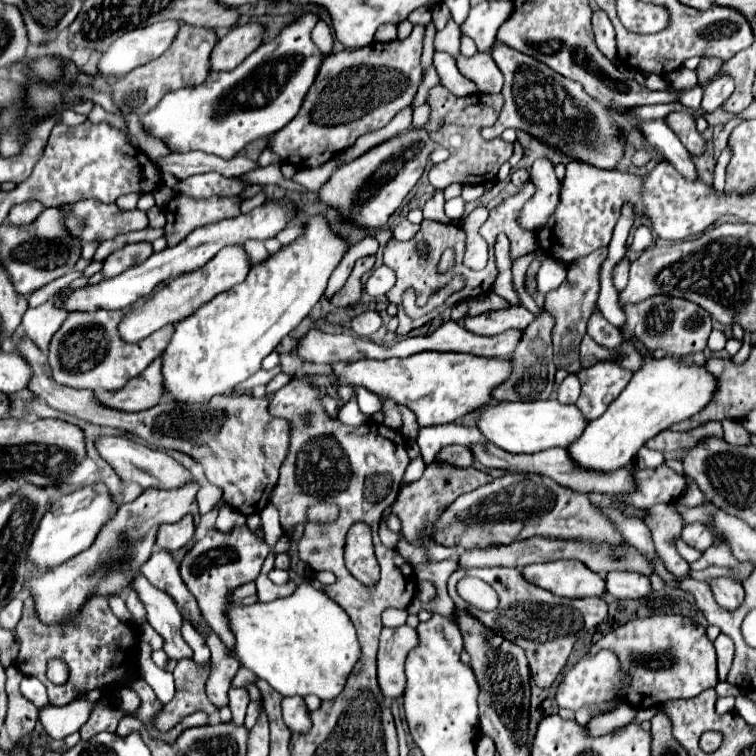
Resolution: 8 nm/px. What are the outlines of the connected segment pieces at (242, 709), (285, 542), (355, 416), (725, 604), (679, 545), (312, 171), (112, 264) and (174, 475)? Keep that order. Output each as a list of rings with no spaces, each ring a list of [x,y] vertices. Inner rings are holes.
[[[232,688],[230,690],[230,710],[232,710],[232,722],[242,726],[244,724],[244,716],[246,716],[246,706],[250,702],[248,690],[246,688]]]
[[[238,526],[232,532],[220,532],[212,528],[204,538],[196,540],[194,546],[186,552],[186,556],[180,562],[180,576],[188,590],[198,600],[198,606],[206,618],[206,622],[220,634],[220,638],[226,642],[226,646],[232,650],[232,634],[228,634],[228,626],[224,626],[224,616],[210,616],[212,612],[220,614],[224,606],[228,604],[226,594],[228,590],[234,590],[236,586],[244,582],[252,582],[268,556],[268,552],[287,553],[290,549],[290,539],[283,535],[275,546],[268,546],[266,542],[258,540],[248,526]]]
[[[350,400],[346,406],[342,406],[342,410],[338,414],[338,420],[346,426],[362,426],[362,416],[366,416],[366,414],[360,412],[356,400]]]
[[[718,578],[718,580],[710,580],[708,584],[712,586],[716,602],[726,610],[736,610],[744,602],[744,588],[740,582]]]
[[[677,538],[675,541],[676,549],[678,553],[689,563],[696,561],[700,558],[703,552],[700,552],[690,546],[688,546],[681,538]]]
[[[336,160],[326,162],[324,166],[314,168],[301,168],[295,173],[292,180],[307,188],[308,191],[316,192],[336,170]]]
[[[138,242],[138,244],[128,244],[122,250],[116,250],[114,254],[110,254],[104,260],[104,268],[102,274],[104,278],[108,276],[116,276],[120,272],[124,272],[128,266],[134,266],[136,262],[144,262],[144,258],[148,258],[148,254],[152,254],[152,244],[150,242]]]
[[[98,436],[94,440],[94,446],[96,446],[98,454],[112,466],[112,470],[118,474],[120,480],[134,480],[142,488],[160,486],[164,490],[170,490],[176,486],[184,486],[184,482],[194,482],[194,476],[166,452],[136,444],[124,436]]]

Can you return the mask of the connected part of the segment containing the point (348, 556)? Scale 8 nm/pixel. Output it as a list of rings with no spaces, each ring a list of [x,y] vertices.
[[[364,522],[350,526],[344,544],[344,560],[350,574],[366,586],[374,586],[380,580],[380,568],[372,546],[372,530]]]

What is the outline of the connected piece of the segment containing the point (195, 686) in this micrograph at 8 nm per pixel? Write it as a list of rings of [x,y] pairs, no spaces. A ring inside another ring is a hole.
[[[180,660],[172,674],[176,680],[176,696],[154,718],[154,724],[160,732],[170,730],[184,716],[194,714],[198,710],[206,712],[208,716],[218,712],[218,708],[204,694],[204,678],[208,678],[208,666],[200,668],[192,660]]]

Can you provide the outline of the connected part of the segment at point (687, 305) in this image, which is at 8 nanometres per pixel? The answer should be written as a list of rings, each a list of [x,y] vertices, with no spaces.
[[[664,294],[650,296],[638,304],[626,304],[624,314],[626,314],[626,324],[620,330],[624,340],[636,338],[648,350],[664,350],[670,356],[688,356],[694,352],[702,352],[706,348],[712,330],[712,318],[708,318],[708,314],[704,314],[700,306],[684,298],[674,298]]]

